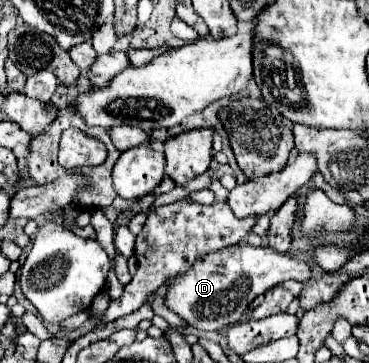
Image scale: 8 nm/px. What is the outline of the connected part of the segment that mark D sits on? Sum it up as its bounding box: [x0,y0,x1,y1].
[164,245,310,331]

